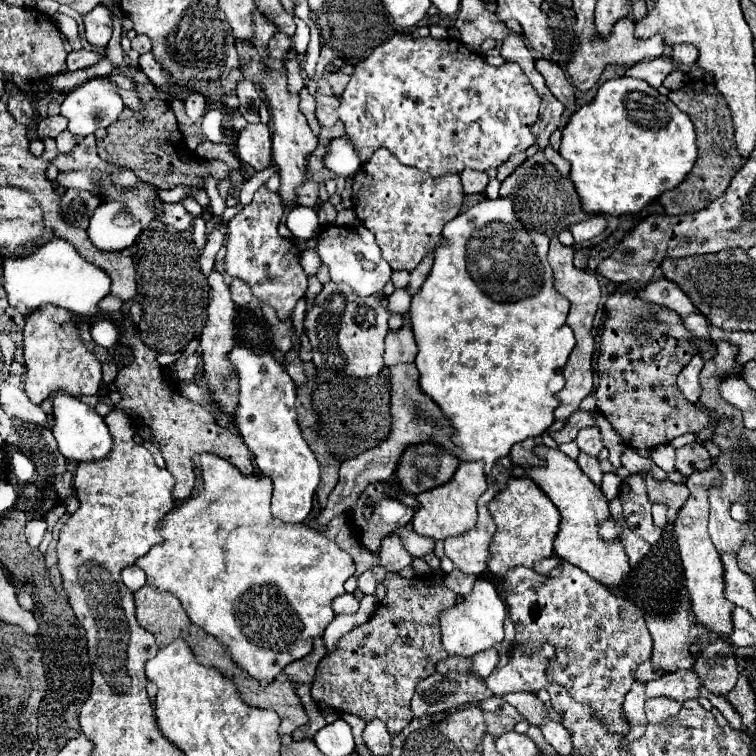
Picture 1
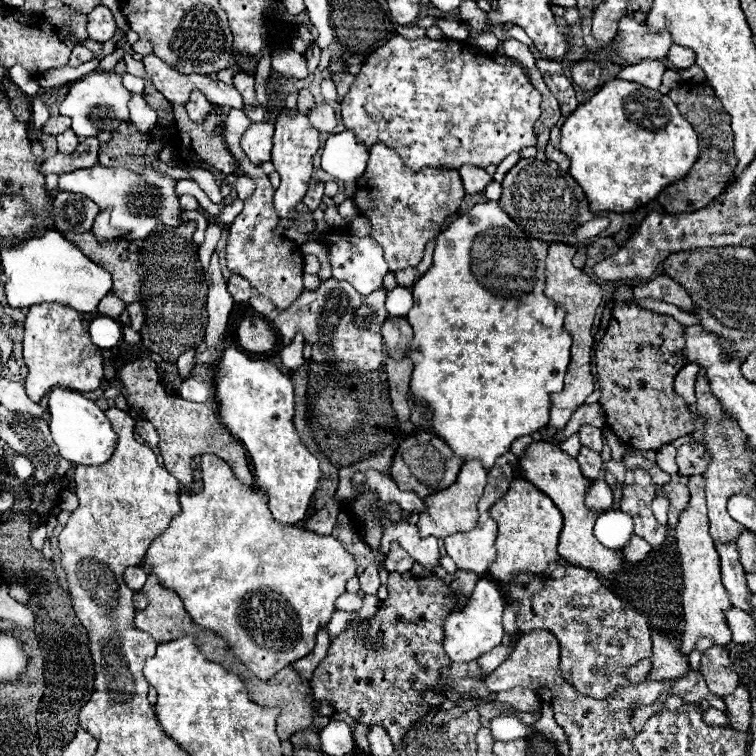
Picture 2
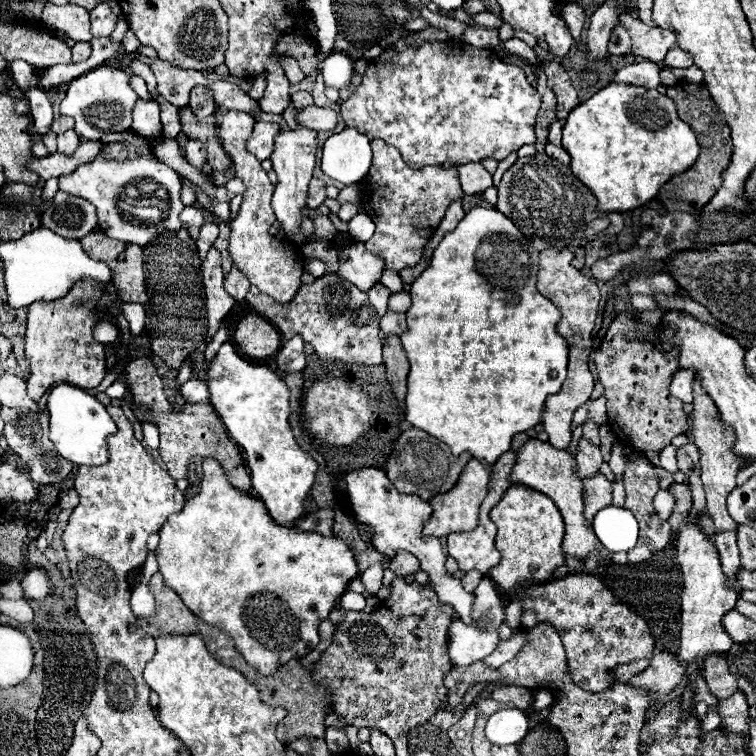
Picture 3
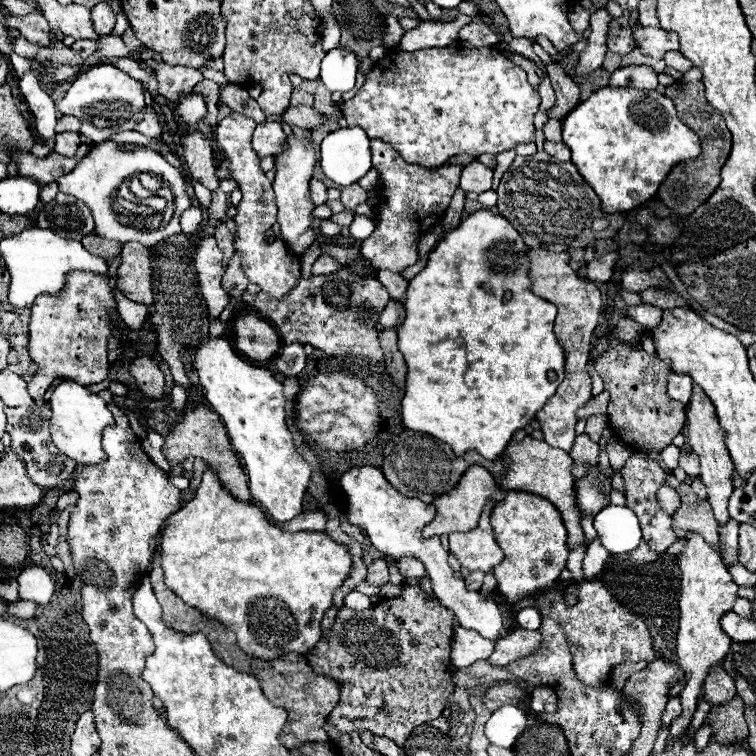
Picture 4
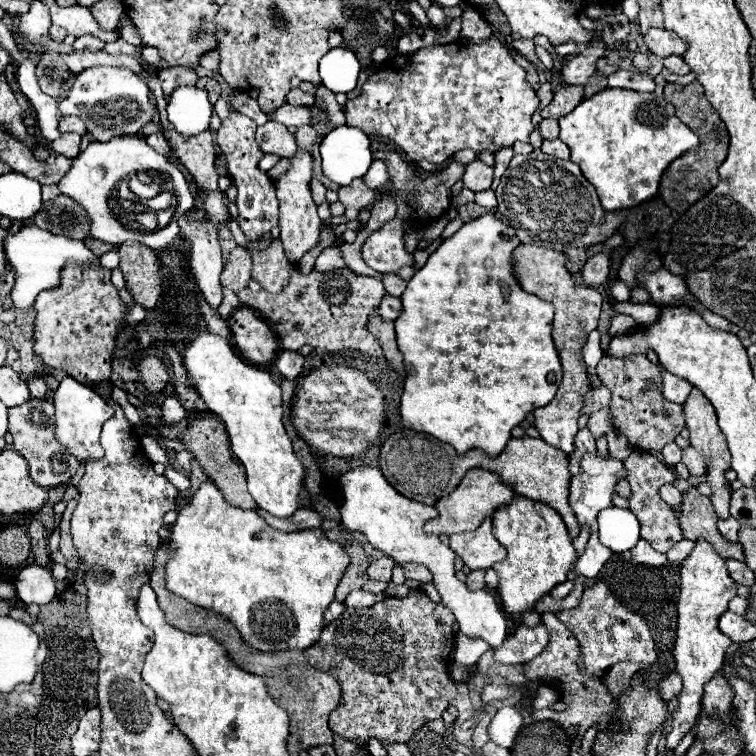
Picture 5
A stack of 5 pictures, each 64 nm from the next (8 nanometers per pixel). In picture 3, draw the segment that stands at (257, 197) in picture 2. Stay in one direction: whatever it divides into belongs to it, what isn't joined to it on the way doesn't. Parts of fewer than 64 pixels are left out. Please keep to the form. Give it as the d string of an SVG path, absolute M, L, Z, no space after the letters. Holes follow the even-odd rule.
M228 110L224 116L222 124L218 126L218 138L224 146L224 150L230 154L234 162L236 176L244 180L246 192L244 192L244 202L240 206L240 212L236 220L232 220L230 228L230 244L228 244L228 254L232 264L262 292L272 296L280 304L288 304L296 292L302 286L301 276L304 272L305 256L300 248L294 243L283 238L281 235L273 236L268 232L270 226L276 222L274 210L270 206L272 194L274 194L274 184L270 182L268 174L262 170L260 162L246 150L246 138L250 136L254 128L254 118L246 112L240 110Z

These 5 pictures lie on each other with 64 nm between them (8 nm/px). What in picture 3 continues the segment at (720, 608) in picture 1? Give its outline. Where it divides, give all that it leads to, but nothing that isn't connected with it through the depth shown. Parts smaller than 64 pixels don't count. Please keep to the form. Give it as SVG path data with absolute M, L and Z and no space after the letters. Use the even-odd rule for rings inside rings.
M690 476L688 486L692 490L692 508L690 508L690 520L678 530L676 540L676 556L680 562L680 570L684 576L684 588L680 596L682 604L682 632L680 632L680 652L678 658L682 662L692 662L696 656L706 658L710 654L724 654L732 646L732 638L728 632L724 632L722 618L724 612L732 610L736 606L736 594L728 586L728 580L720 568L718 550L712 544L712 540L706 538L704 530L698 524L700 514L706 508L704 488L700 482L700 476Z

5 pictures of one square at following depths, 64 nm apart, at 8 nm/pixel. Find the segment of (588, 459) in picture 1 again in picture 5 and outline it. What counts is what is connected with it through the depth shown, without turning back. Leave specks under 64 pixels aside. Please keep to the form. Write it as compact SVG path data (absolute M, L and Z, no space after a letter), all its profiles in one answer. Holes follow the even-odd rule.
M582 428L578 430L576 438L574 438L574 452L570 454L570 472L572 474L578 474L580 472L580 460L586 456L586 454L592 454L596 452L596 440L594 436L588 432L588 428Z

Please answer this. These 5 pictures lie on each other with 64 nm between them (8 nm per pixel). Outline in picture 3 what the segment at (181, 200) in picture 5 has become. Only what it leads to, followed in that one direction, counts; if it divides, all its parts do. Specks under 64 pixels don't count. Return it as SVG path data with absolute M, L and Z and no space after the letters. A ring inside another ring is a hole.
M96 158L92 164L82 164L80 168L76 168L72 174L60 176L60 190L80 196L88 202L92 202L98 210L98 222L104 224L104 234L114 238L114 240L122 240L128 244L148 244L152 238L156 238L160 232L164 230L180 230L182 222L178 220L178 214L184 210L184 204L180 202L180 176L168 168L164 162L152 158L134 158L130 162L118 162L118 160L104 160L104 158ZM140 180L154 180L156 184L160 184L162 188L168 190L168 216L164 220L160 220L158 224L144 224L142 220L138 220L136 216L124 216L124 208L120 208L120 194L124 188L140 182Z

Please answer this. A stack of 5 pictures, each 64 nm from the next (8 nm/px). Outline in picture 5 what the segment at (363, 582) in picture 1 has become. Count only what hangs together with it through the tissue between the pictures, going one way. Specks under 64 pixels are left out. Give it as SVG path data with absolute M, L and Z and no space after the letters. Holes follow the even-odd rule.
M382 556L374 562L370 562L368 566L368 578L370 580L378 580L378 582L390 582L390 576L392 576L392 568L394 568L394 560L388 558L388 556Z

